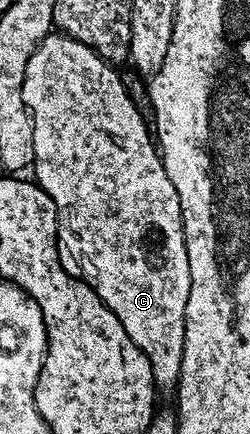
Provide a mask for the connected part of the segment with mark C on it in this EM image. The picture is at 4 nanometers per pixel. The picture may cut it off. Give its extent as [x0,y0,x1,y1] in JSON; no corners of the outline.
[22,34,190,389]

